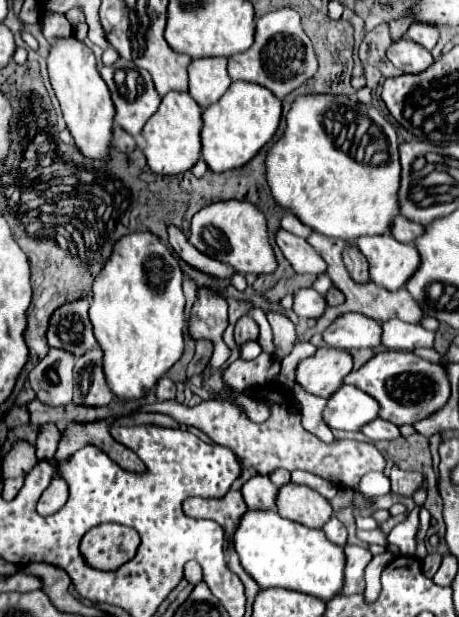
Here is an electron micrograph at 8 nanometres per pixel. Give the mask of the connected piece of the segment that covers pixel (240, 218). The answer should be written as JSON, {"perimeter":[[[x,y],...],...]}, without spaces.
{"perimeter":[[[218,201],[204,209],[200,209],[192,217],[190,225],[190,239],[188,239],[200,253],[228,263],[238,273],[272,273],[276,269],[276,257],[272,245],[268,243],[266,219],[264,215],[248,201]]]}

